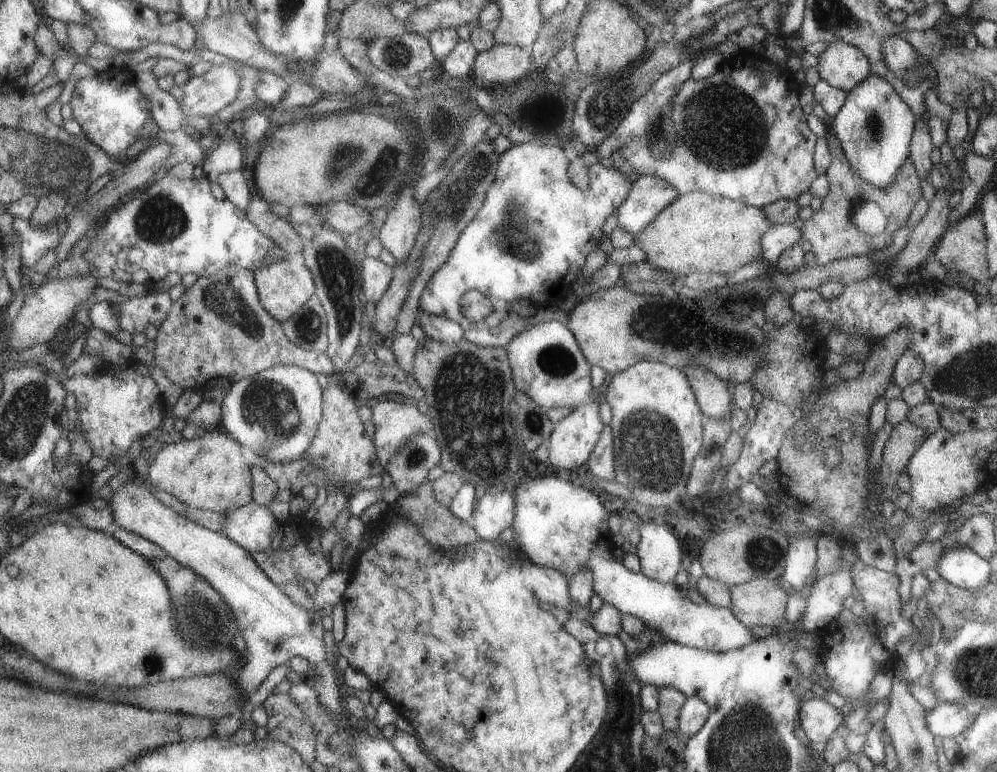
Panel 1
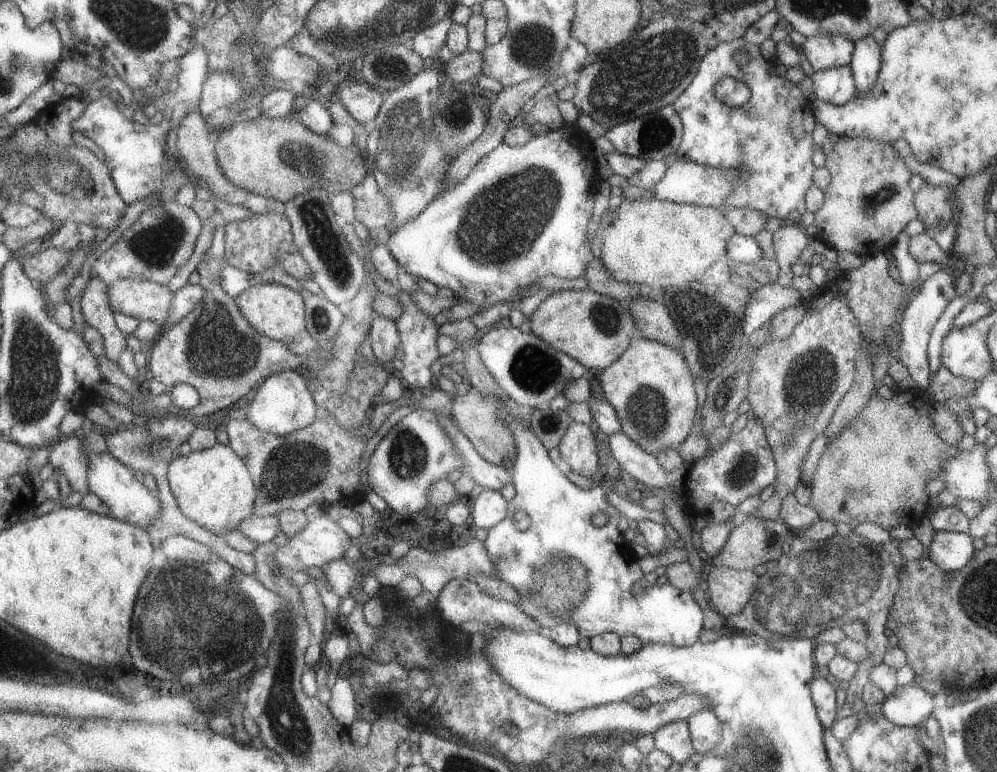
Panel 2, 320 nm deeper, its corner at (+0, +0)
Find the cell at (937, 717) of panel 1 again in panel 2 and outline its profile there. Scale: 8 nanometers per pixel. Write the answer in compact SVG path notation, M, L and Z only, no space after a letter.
M909 683L898 686L885 696L879 705L880 714L896 726L917 726L921 720L930 717L934 708L934 696L924 689Z

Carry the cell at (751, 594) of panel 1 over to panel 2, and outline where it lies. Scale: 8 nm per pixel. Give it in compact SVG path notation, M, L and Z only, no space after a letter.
M712 564L706 582L711 608L726 619L744 608L755 590L757 576L753 572Z

